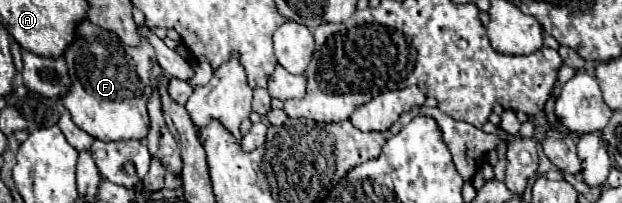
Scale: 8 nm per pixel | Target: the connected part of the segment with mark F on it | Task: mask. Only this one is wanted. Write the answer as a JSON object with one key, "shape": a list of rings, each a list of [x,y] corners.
{"shape":[[[87,18],[77,22],[75,40],[63,54],[73,84],[59,98],[69,110],[73,122],[103,142],[111,140],[143,140],[149,132],[147,98],[151,96],[151,68],[155,50],[147,38],[137,46],[123,44],[113,32],[91,24]]]}

